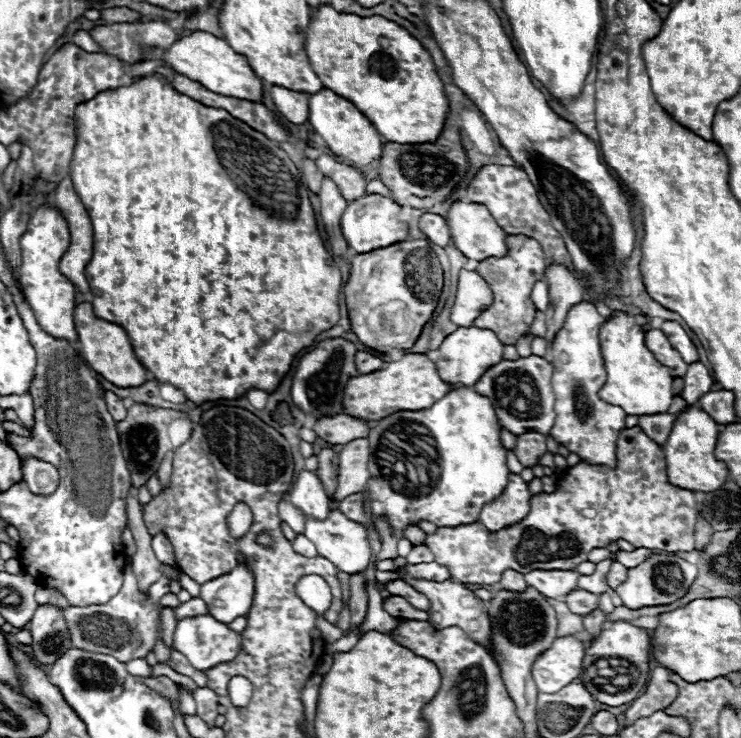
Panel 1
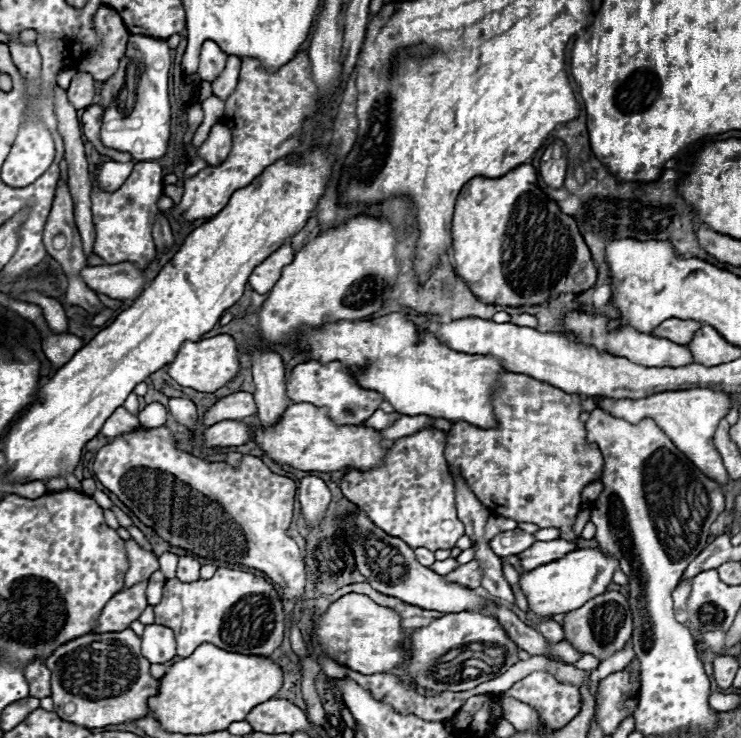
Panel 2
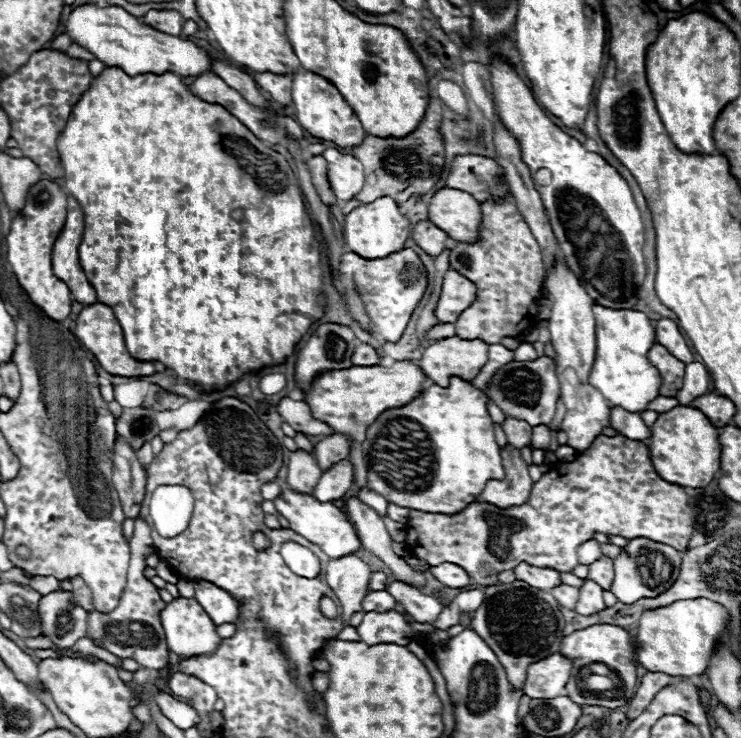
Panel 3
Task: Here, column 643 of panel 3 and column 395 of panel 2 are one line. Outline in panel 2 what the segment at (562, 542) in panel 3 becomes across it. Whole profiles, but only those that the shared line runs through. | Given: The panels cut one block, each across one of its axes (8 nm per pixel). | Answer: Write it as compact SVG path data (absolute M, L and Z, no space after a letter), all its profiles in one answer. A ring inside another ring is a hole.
M424 428L412 436L404 436L396 440L392 446L388 446L384 454L384 462L372 470L346 470L342 476L340 488L344 496L354 502L360 510L364 510L378 528L382 528L386 534L396 536L404 540L410 548L454 548L454 542L464 536L464 524L456 516L456 504L454 504L454 480L446 468L444 458L444 446L446 446L446 434L442 430Z

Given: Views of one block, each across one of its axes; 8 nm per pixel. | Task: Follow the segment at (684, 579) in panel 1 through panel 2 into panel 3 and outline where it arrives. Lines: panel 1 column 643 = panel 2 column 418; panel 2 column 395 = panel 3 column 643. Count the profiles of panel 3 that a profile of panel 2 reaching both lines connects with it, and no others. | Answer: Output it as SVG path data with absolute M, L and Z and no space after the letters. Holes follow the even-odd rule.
M636 538L636 540L628 540L628 544L620 548L620 556L616 556L612 562L614 562L614 582L610 592L620 602L634 604L640 598L654 598L666 592L674 584L680 572L682 554L676 552L674 548L668 548L666 544L656 544L654 540Z

